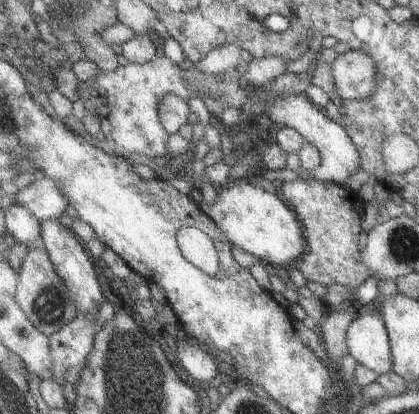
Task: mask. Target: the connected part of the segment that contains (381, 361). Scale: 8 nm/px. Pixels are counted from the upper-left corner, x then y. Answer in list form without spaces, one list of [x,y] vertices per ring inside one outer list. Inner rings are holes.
[[[364,311],[349,329],[347,342],[353,358],[378,375],[393,368],[391,337],[381,314]]]

